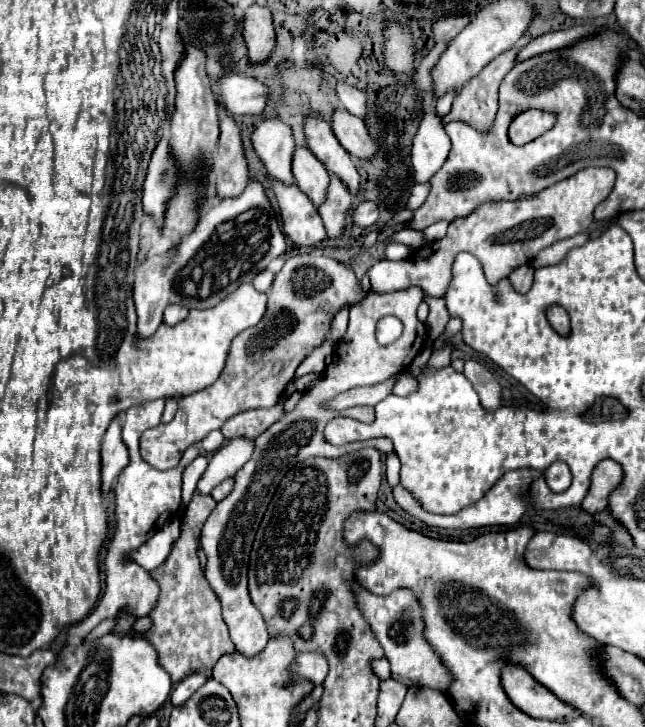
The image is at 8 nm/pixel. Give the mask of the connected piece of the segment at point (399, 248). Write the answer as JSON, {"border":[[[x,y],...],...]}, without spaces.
{"border":[[[386,243],[384,247],[384,257],[386,259],[406,259],[410,253],[406,249],[406,245],[392,245],[392,243]]]}

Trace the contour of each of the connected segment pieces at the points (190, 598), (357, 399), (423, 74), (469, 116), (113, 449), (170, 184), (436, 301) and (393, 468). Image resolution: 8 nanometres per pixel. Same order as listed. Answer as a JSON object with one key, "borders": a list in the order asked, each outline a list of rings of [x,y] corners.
{"borders":[[[[194,491],[194,497],[184,511],[180,537],[176,539],[172,553],[168,555],[164,565],[158,565],[150,571],[150,577],[160,585],[160,601],[156,601],[156,609],[148,613],[152,627],[140,637],[158,651],[158,661],[170,675],[172,683],[180,683],[184,677],[196,671],[212,669],[224,653],[234,651],[228,627],[220,615],[220,601],[204,579],[198,561],[200,531],[214,507],[216,501],[212,499],[212,495],[202,495],[200,491]]],[[[390,377],[390,381],[384,381],[384,383],[376,383],[372,387],[356,387],[356,389],[350,389],[342,395],[338,395],[334,401],[330,401],[330,407],[332,409],[348,409],[348,407],[354,407],[354,405],[376,405],[380,403],[386,395],[392,393],[394,385],[396,385],[396,377]]],[[[436,43],[436,45],[432,47],[432,51],[420,61],[420,65],[418,65],[418,75],[416,75],[416,87],[418,87],[418,91],[422,91],[422,93],[430,93],[430,89],[432,89],[430,69],[432,69],[434,61],[442,55],[444,49],[446,49],[446,43]]],[[[520,41],[516,47],[508,49],[506,53],[498,55],[496,59],[492,59],[488,63],[486,69],[482,69],[482,73],[478,73],[472,81],[468,81],[468,85],[462,89],[462,93],[454,99],[452,109],[448,115],[442,117],[442,125],[448,125],[448,121],[464,121],[476,129],[480,129],[480,133],[488,133],[488,129],[492,129],[492,121],[496,119],[496,109],[498,109],[498,85],[502,81],[502,77],[514,67],[514,59],[516,53],[520,51],[524,43]]],[[[116,415],[102,441],[102,485],[104,493],[110,491],[114,479],[120,475],[124,465],[128,465],[128,447],[120,435],[120,415]]],[[[162,139],[150,159],[148,175],[144,181],[144,197],[142,197],[144,211],[158,217],[158,227],[162,225],[164,203],[168,201],[168,197],[172,197],[176,187],[176,163],[170,157],[170,153],[166,153],[166,149],[168,149],[168,139]]],[[[424,297],[424,301],[430,305],[430,314],[426,321],[429,339],[435,341],[444,333],[444,327],[448,323],[450,315],[446,311],[444,299],[440,299],[440,297]]],[[[392,451],[386,459],[386,475],[388,475],[388,483],[390,487],[398,485],[398,471],[400,471],[400,459],[396,457],[396,453]]]]}

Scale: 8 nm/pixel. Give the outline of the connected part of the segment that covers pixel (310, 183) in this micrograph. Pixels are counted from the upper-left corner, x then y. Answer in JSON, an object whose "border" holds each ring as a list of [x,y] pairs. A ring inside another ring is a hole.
{"border":[[[296,147],[296,153],[292,157],[292,175],[294,183],[312,199],[314,205],[320,205],[324,201],[328,171],[324,169],[324,165],[320,165],[320,161],[316,161],[316,155],[310,149]]]}

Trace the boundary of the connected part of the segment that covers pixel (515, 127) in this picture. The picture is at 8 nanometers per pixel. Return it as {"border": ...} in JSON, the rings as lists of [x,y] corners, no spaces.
{"border":[[[524,111],[520,113],[512,125],[510,125],[510,141],[516,145],[524,145],[536,137],[540,137],[544,131],[548,131],[554,125],[554,115],[552,113],[544,113],[544,111]]]}

